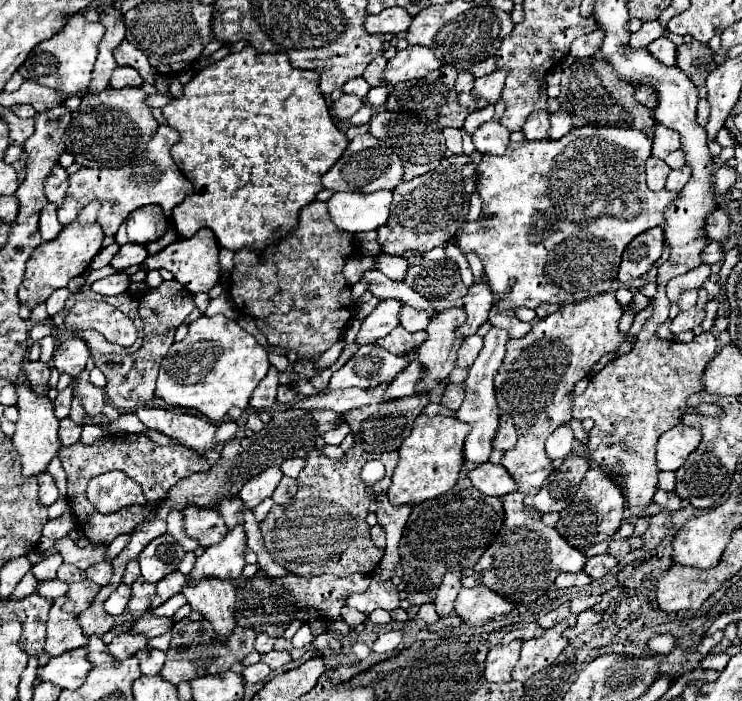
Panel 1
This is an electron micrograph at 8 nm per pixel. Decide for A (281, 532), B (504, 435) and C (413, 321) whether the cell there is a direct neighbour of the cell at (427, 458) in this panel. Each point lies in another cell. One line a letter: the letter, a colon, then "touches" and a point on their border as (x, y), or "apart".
A: touches (393, 471)
B: apart
C: apart

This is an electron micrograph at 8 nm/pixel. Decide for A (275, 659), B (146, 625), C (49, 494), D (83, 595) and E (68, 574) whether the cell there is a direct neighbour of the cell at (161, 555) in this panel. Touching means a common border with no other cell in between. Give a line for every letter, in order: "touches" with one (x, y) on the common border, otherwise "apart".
A: apart
B: apart
C: apart
D: apart
E: apart

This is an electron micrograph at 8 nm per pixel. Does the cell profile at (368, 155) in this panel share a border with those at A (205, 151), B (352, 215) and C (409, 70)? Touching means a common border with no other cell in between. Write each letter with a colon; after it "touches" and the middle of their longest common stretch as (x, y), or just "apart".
A: touches (332, 165)
B: touches (363, 192)
C: apart

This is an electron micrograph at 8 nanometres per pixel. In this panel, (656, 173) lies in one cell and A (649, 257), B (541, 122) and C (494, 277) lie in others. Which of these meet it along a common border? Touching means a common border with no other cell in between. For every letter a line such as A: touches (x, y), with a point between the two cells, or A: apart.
A: apart
B: apart
C: touches (645, 178)

